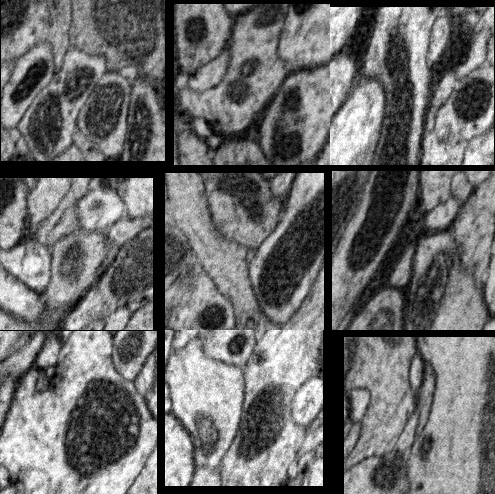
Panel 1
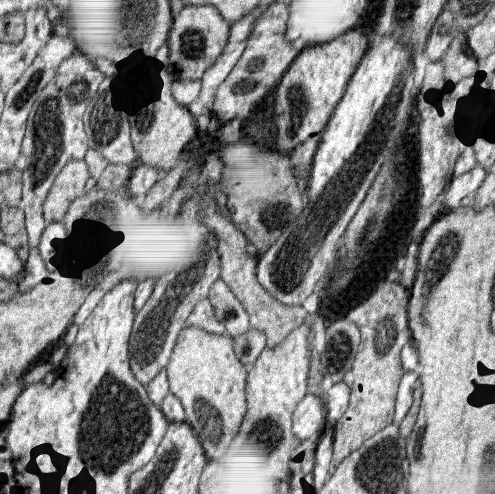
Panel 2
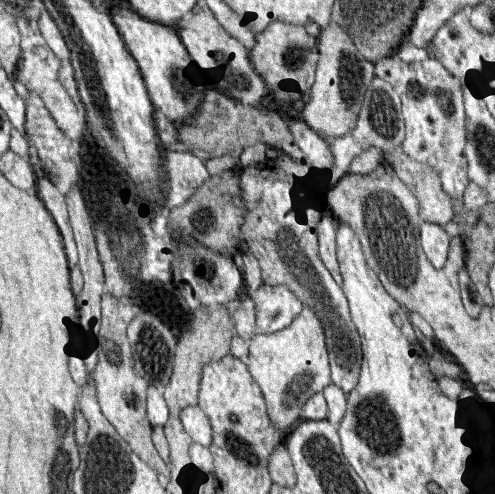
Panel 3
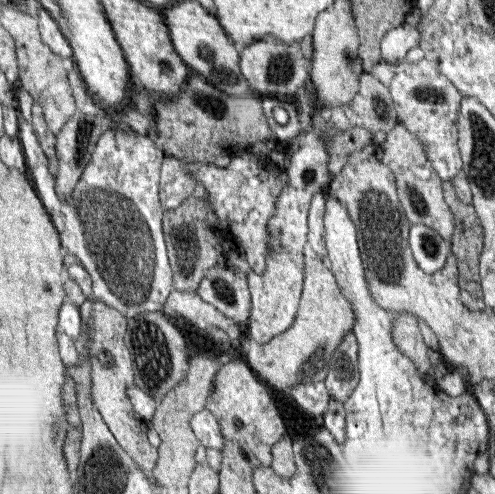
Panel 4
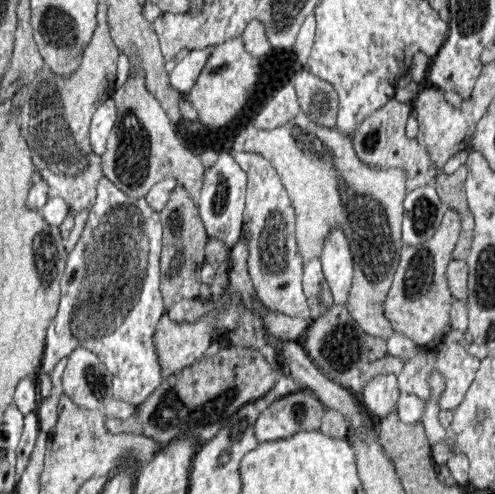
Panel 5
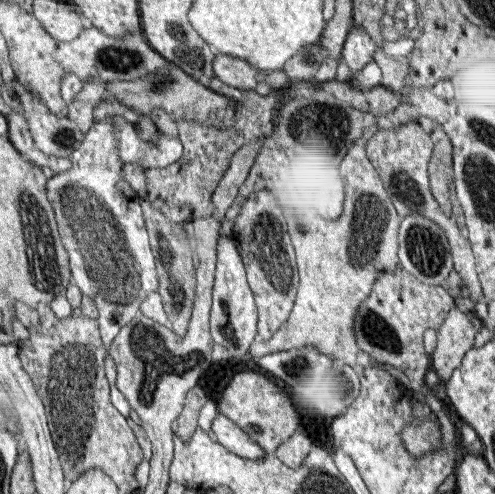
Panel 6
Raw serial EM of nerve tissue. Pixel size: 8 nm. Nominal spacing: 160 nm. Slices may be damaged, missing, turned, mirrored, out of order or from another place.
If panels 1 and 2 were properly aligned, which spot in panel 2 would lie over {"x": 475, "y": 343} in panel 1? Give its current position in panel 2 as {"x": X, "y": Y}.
{"x": 461, "y": 336}

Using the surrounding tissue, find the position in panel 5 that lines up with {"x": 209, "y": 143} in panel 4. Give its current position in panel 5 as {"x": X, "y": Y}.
{"x": 225, "y": 356}

